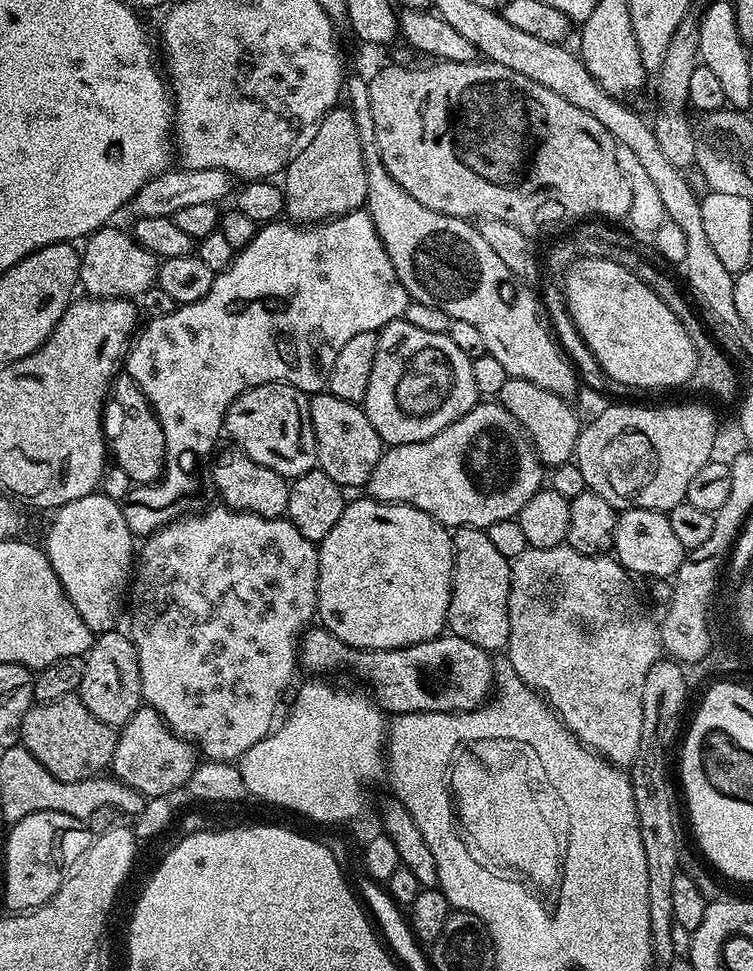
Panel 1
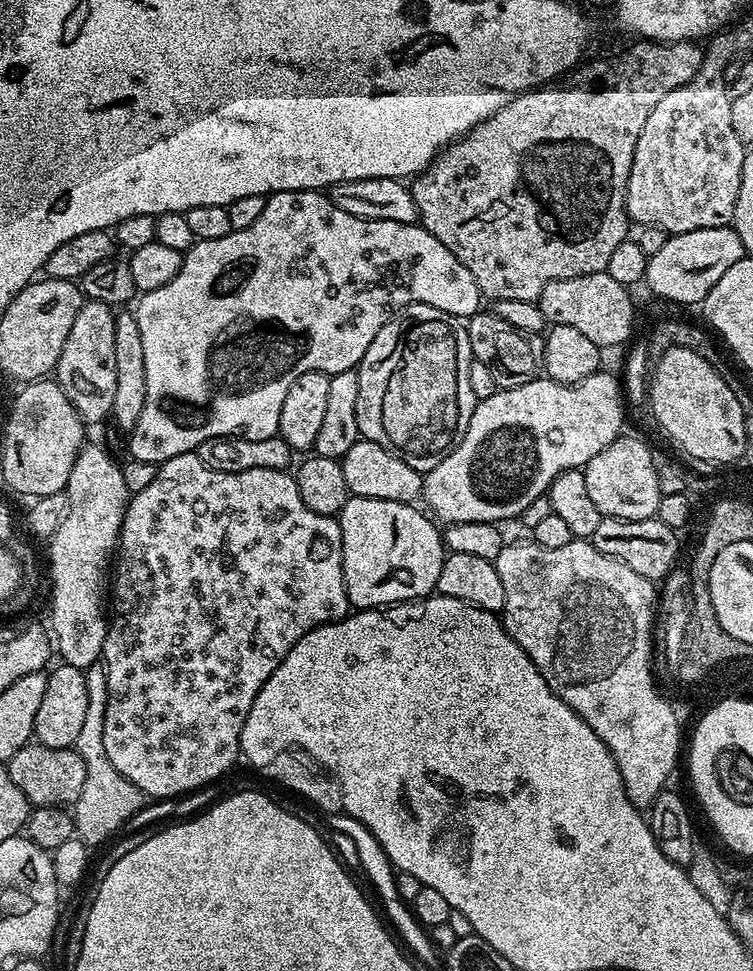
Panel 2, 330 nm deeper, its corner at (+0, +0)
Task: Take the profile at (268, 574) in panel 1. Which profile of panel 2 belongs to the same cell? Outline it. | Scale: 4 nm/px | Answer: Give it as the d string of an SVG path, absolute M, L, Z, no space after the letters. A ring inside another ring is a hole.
M187 452L186 454L178 454L174 458L165 460L163 464L155 469L155 472L156 477L137 496L135 493L129 499L128 509L120 527L118 555L114 560L114 579L110 584L110 619L102 657L104 669L108 675L106 726L102 726L102 743L106 746L106 758L110 758L114 770L118 770L118 774L122 774L122 778L134 782L134 786L138 786L138 790L143 792L145 797L162 801L169 798L183 797L187 793L195 793L197 790L201 790L200 788L206 787L207 784L214 783L219 776L224 776L231 770L232 763L236 759L238 761L241 759L240 735L242 734L242 726L246 726L246 714L250 714L250 706L254 706L254 698L258 698L258 690L262 690L262 686L270 678L270 674L274 674L274 670L278 670L282 658L286 658L286 654L290 654L290 650L294 646L294 642L298 642L298 638L302 638L307 632L314 630L318 626L344 619L345 616L349 615L350 605L348 603L348 595L346 594L344 571L342 570L342 530L340 529L340 521L335 516L314 514L314 510L310 510L310 506L306 506L306 502L302 502L302 494L298 494L296 478L291 471L242 470L241 472L219 472L218 470L207 468L196 457L195 452Z

